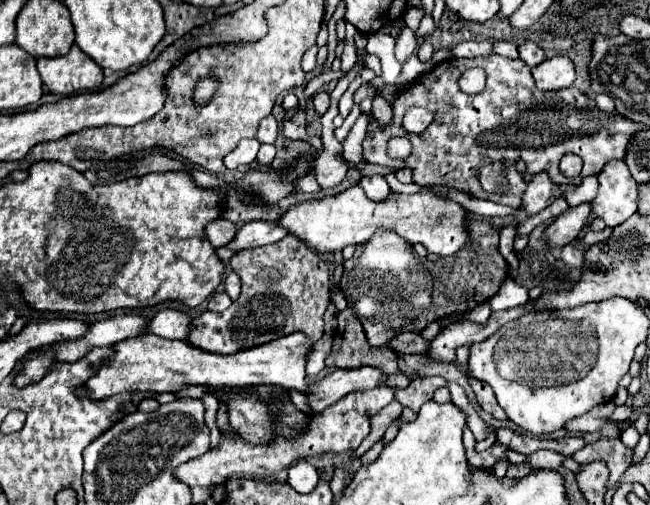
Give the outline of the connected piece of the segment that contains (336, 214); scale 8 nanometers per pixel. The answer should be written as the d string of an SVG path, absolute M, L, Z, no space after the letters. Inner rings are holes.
M356 185L334 197L294 205L282 215L280 225L318 251L338 251L346 245L362 245L376 231L394 231L410 245L422 243L428 253L436 255L452 255L468 245L466 209L450 199L442 199L428 191L416 195L394 193L386 201L374 203L364 195L362 187Z

